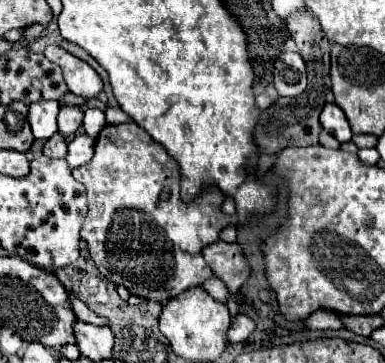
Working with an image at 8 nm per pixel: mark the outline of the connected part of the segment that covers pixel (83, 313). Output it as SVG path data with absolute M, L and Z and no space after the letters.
M66 289L66 291L68 291L68 297L70 297L70 305L72 305L72 309L74 309L74 313L76 313L76 317L78 317L80 321L96 323L96 325L108 325L106 319L102 321L102 317L98 317L96 313L92 313L80 299L76 299L76 297L70 293L70 289Z

